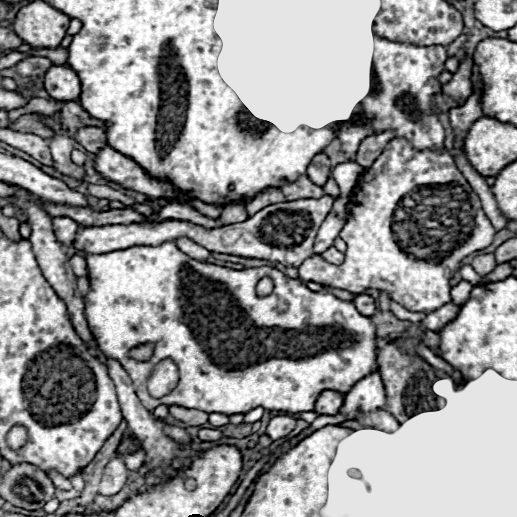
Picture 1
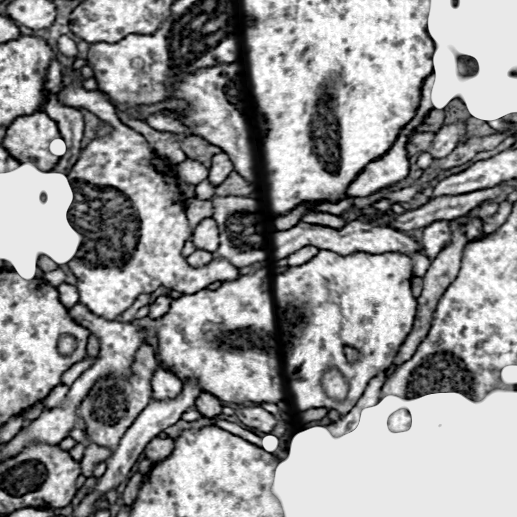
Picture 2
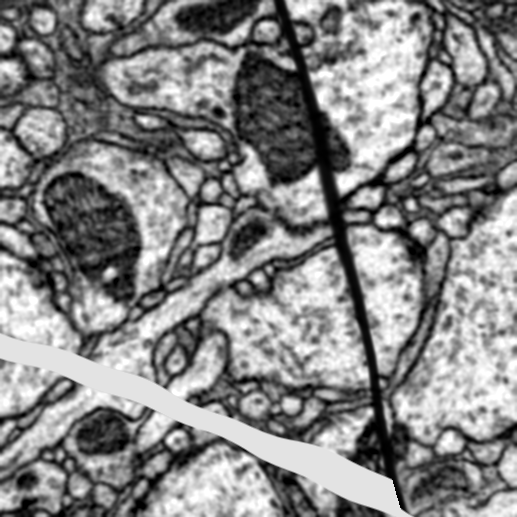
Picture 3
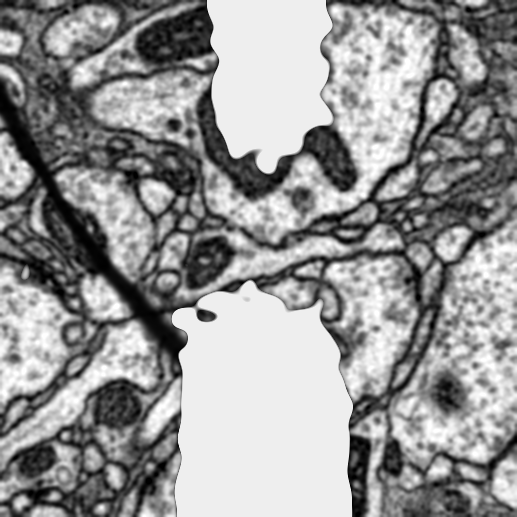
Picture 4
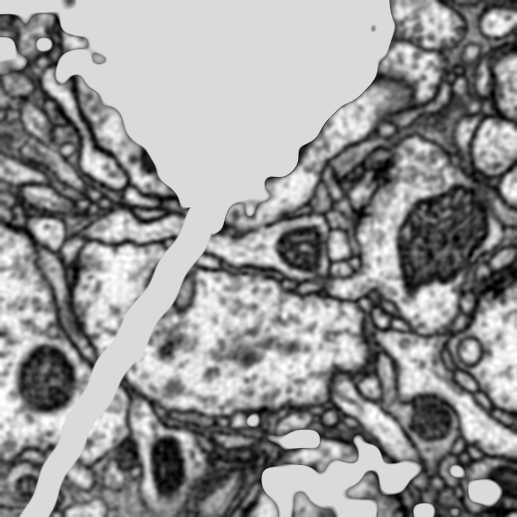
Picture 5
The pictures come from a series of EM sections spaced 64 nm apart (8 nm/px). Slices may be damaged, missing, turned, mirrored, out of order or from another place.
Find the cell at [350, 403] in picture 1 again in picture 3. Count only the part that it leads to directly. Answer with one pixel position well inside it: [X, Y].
[177, 362]

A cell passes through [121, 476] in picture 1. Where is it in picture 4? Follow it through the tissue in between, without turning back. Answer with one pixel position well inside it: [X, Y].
[409, 478]

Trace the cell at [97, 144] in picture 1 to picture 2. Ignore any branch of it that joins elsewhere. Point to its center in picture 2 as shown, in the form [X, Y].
[420, 142]

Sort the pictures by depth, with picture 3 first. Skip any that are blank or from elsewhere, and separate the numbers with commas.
3, 4, 5, 2, 1

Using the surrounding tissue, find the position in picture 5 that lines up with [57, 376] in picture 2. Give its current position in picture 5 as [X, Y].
[481, 383]

